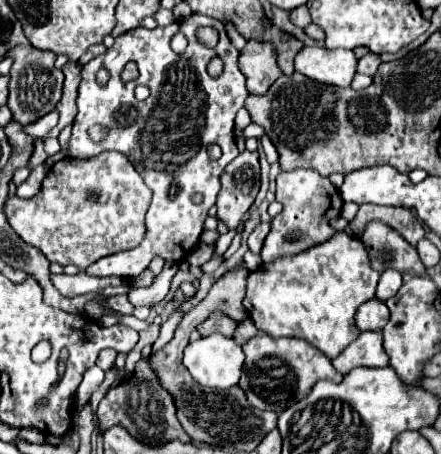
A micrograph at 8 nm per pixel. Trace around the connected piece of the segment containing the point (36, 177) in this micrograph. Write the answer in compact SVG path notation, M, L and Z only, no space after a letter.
M39 164L37 168L33 168L31 174L29 174L29 178L21 186L17 186L17 196L19 198L31 198L33 194L37 194L39 188L41 188L41 182L45 178L45 174L47 174L47 166L45 164Z

